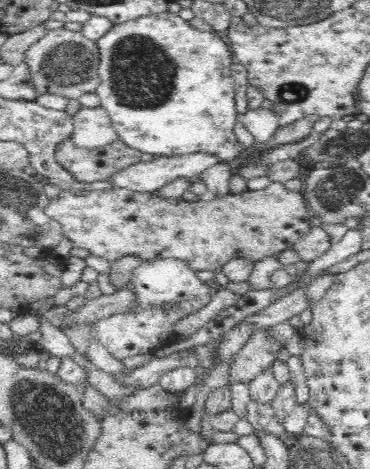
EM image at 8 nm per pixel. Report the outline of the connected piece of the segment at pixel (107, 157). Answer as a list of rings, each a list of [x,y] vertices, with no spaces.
[[[67,139],[58,146],[55,158],[60,166],[73,175],[76,182],[94,183],[108,180],[110,176],[118,174],[126,166],[132,166],[134,162],[144,162],[156,157],[128,149],[120,141],[102,149],[86,151],[78,149]]]

